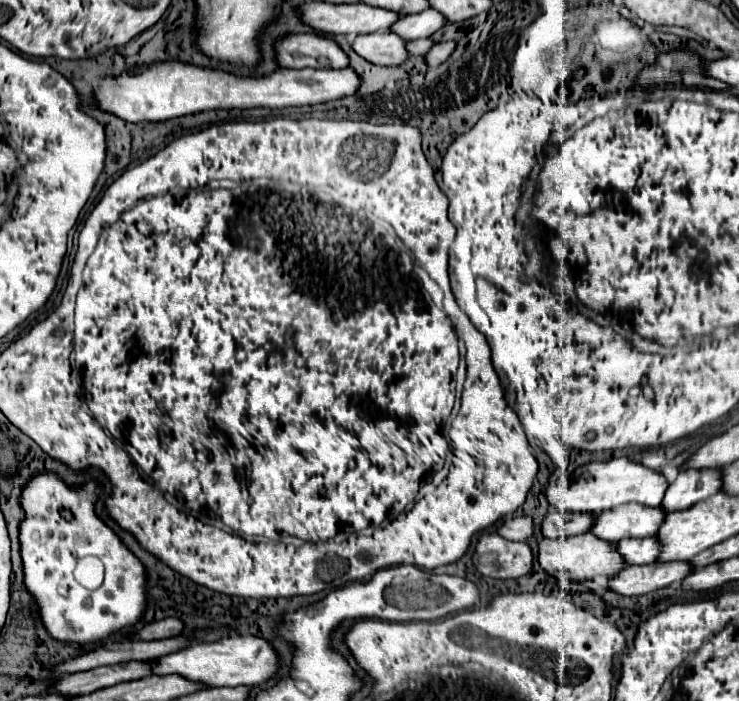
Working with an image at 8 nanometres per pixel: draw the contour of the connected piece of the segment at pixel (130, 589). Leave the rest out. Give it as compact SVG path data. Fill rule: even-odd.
M44 472L32 478L22 492L22 508L26 518L20 524L20 554L24 562L24 584L40 606L40 616L50 636L64 642L94 642L112 632L128 628L140 620L146 608L146 576L140 560L120 542L120 538L96 516L94 500L100 486L86 484L82 488L70 488L56 476ZM84 556L98 556L106 568L104 584L96 590L88 590L74 580L76 562Z

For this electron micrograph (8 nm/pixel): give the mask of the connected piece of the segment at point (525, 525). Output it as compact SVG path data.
M516 516L512 520L506 520L498 530L496 530L502 538L506 540L526 540L528 536L532 536L534 532L534 526L532 526L532 520L530 518L524 518L524 516Z

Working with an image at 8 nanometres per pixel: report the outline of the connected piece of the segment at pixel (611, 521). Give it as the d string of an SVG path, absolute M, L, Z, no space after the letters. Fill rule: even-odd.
M624 504L614 506L596 514L594 530L590 530L596 538L604 542L618 542L622 538L646 538L658 532L658 526L664 520L664 512L660 508L648 508L642 504Z

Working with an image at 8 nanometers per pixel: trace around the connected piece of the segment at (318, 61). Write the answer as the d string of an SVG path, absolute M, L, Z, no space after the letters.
M288 34L274 44L280 68L346 68L348 56L342 48L320 34Z

